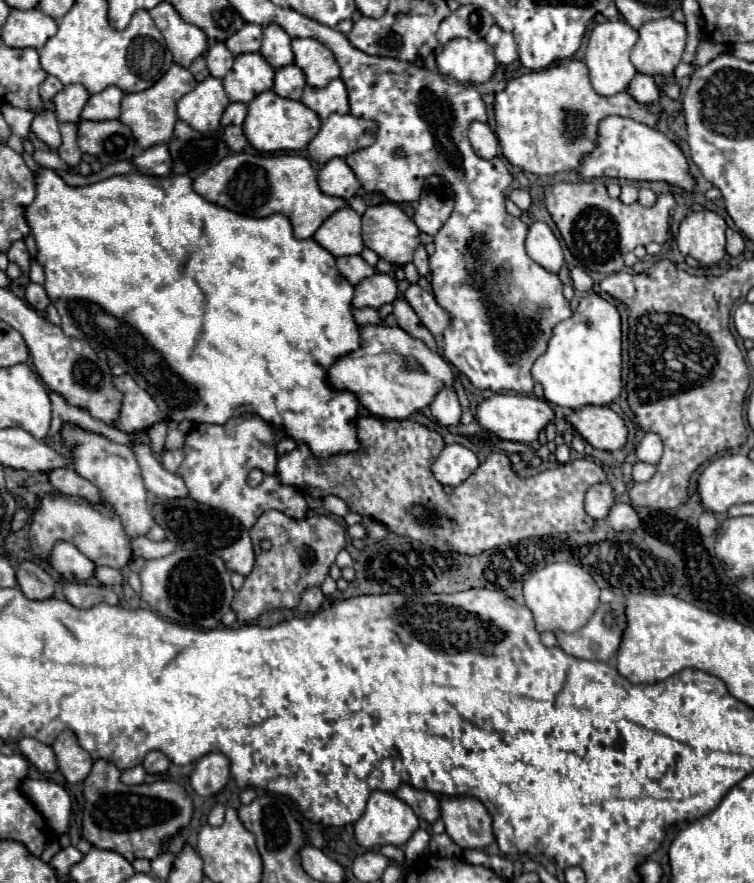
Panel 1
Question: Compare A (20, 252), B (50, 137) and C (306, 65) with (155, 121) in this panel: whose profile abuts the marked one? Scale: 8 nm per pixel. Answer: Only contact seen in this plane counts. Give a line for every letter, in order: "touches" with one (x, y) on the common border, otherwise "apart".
A: apart
B: apart
C: apart

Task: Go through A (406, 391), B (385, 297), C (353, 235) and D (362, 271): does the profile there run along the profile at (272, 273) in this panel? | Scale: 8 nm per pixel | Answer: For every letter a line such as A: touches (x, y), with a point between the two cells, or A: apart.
A: touches (335, 361)
B: touches (353, 295)
C: touches (324, 248)
D: touches (343, 274)

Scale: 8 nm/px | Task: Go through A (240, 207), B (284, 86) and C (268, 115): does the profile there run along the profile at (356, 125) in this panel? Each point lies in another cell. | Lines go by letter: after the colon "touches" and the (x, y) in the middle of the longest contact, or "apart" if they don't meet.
A: touches (310, 160)
B: apart
C: touches (314, 136)

